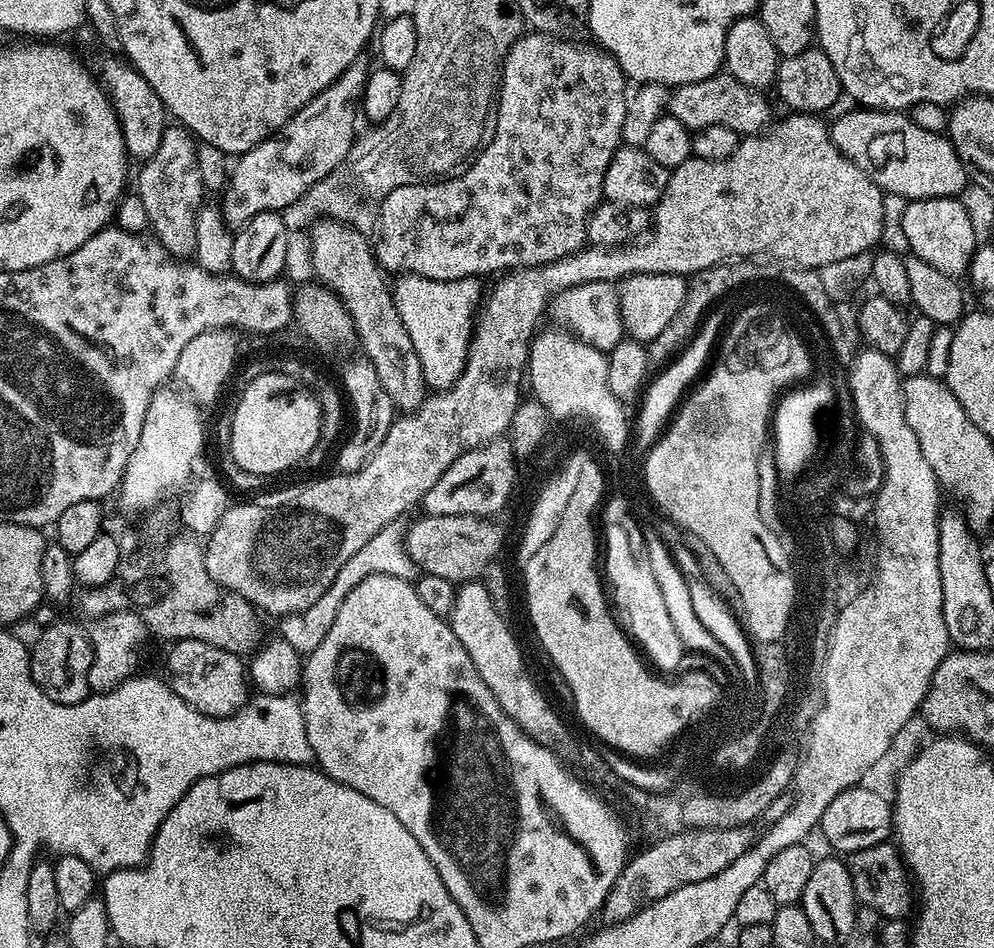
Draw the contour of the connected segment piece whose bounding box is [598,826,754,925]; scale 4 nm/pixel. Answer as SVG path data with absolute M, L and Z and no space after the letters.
M751 827L743 828L688 828L673 834L673 836L662 837L652 842L645 852L640 852L631 857L618 874L610 894L604 900L604 907L600 909L599 919L604 919L605 925L621 924L622 921L630 919L635 912L641 912L645 904L652 904L658 898L666 898L666 894L674 894L682 886L690 886L690 882L702 882L702 878L717 876L730 862L742 858L746 850L754 843L754 832Z

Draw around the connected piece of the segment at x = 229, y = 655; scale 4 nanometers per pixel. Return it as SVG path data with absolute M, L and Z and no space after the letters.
M177 640L168 652L168 687L194 710L207 716L234 716L250 699L246 664L233 652L210 646L201 640Z

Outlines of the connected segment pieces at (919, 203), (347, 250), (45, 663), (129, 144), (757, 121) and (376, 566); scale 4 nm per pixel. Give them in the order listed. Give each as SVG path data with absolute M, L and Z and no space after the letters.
M954 196L909 200L899 227L903 243L908 243L907 251L911 255L922 258L922 262L930 262L934 270L942 270L942 274L957 278L967 273L972 257L978 251L976 228L972 225L972 216L962 201L963 199Z
M321 218L312 225L312 268L316 271L315 279L319 283L329 287L340 301L346 306L346 310L352 319L352 325L356 328L355 337L364 347L363 355L369 364L374 366L378 378L382 382L386 394L390 394L390 402L393 409L401 413L416 412L418 406L422 406L426 395L426 385L422 374L422 362L418 362L418 354L414 350L414 342L410 342L410 334L406 334L406 326L402 326L402 318L398 318L396 303L392 300L392 288L384 279L385 273L370 247L370 240L363 236L359 227L353 226L339 218Z
M60 620L52 624L30 648L32 661L30 670L34 682L50 698L59 704L77 704L90 695L88 679L92 662L92 646L89 633L68 620Z
M112 54L105 55L104 58L100 64L100 72L98 68L98 80L116 112L126 150L133 161L146 161L158 150L162 131L162 105L158 94L154 94L154 86L150 86L150 82L146 82L146 78L142 78L142 74L138 74L138 70L131 64Z
M717 74L702 78L702 82L675 85L669 91L666 112L678 118L682 126L693 130L706 126L730 126L730 130L740 133L741 137L754 136L763 133L773 123L772 108L764 96L767 95L761 89L746 86L738 82L738 78Z
M397 522L387 524L381 532L374 534L374 538L370 538L370 542L366 542L366 546L362 546L362 550L358 550L358 554L354 554L354 558L350 558L350 562L346 562L346 566L342 566L342 570L338 570L338 578L334 578L334 582L330 582L326 594L322 594L322 598L318 598L318 602L314 602L314 606L289 616L279 617L279 639L290 642L290 646L294 646L294 650L301 654L318 650L318 646L322 646L322 638L326 638L330 626L334 626L334 618L338 618L338 606L342 606L342 602L346 602L346 594L350 594L350 590L354 590L354 586L358 586L358 582L362 582L362 578L370 578L370 574L390 574L394 578L415 581L418 569L408 556L405 531L405 525Z

